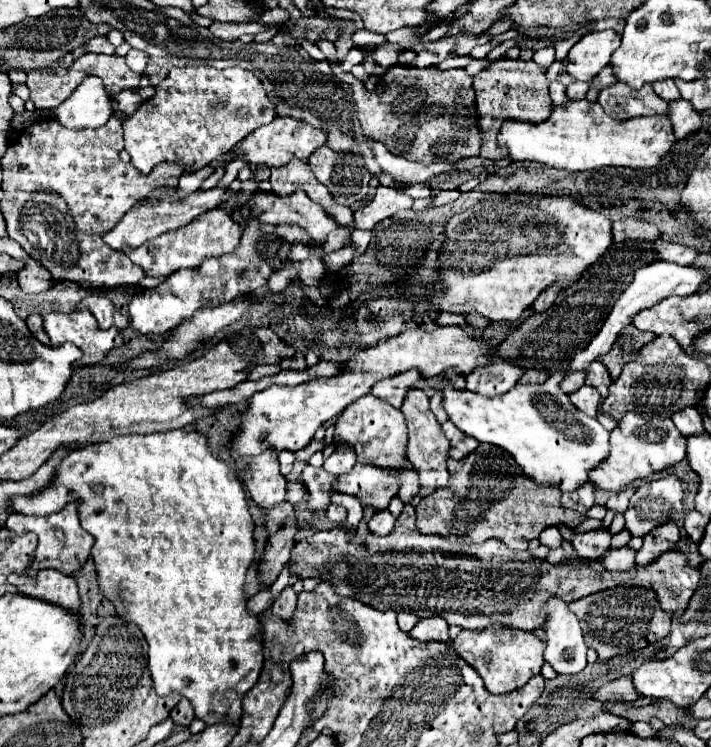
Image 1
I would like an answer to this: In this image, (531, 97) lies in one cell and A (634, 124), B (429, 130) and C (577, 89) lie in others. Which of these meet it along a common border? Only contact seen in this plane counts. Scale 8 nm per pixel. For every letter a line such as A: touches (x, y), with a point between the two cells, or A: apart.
A: touches (520, 120)
B: touches (478, 116)
C: apart

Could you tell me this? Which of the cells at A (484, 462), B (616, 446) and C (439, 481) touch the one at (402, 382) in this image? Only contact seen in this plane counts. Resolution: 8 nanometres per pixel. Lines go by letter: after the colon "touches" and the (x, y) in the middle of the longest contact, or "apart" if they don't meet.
A: apart
B: apart
C: touches (404, 397)

